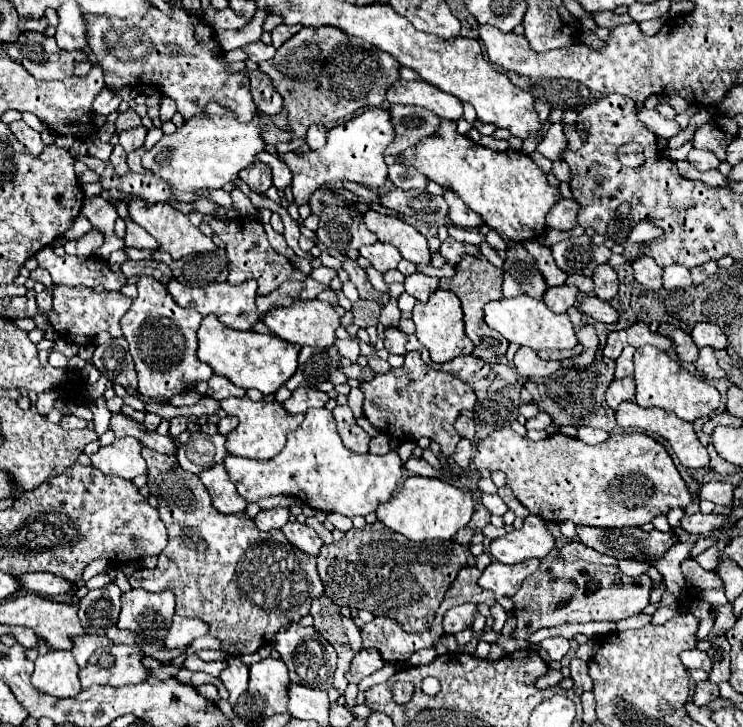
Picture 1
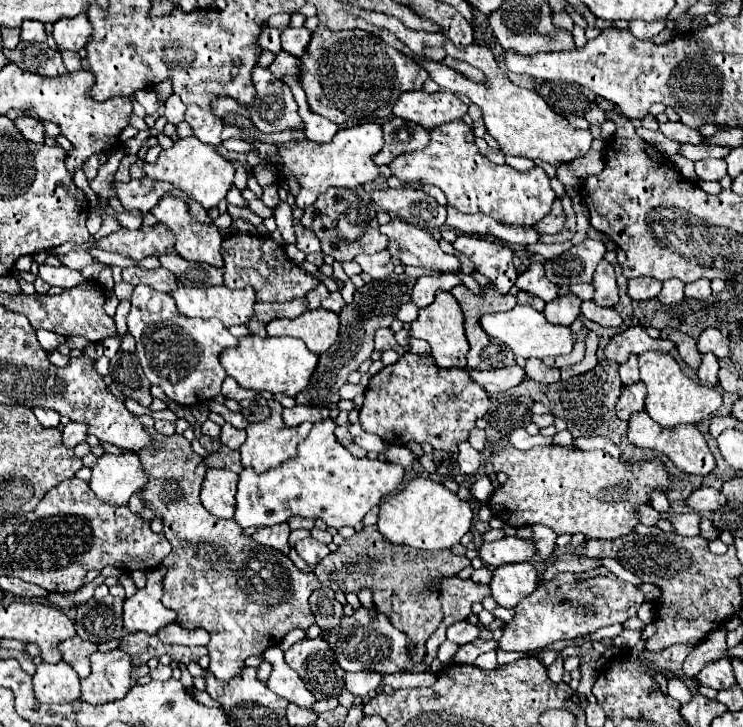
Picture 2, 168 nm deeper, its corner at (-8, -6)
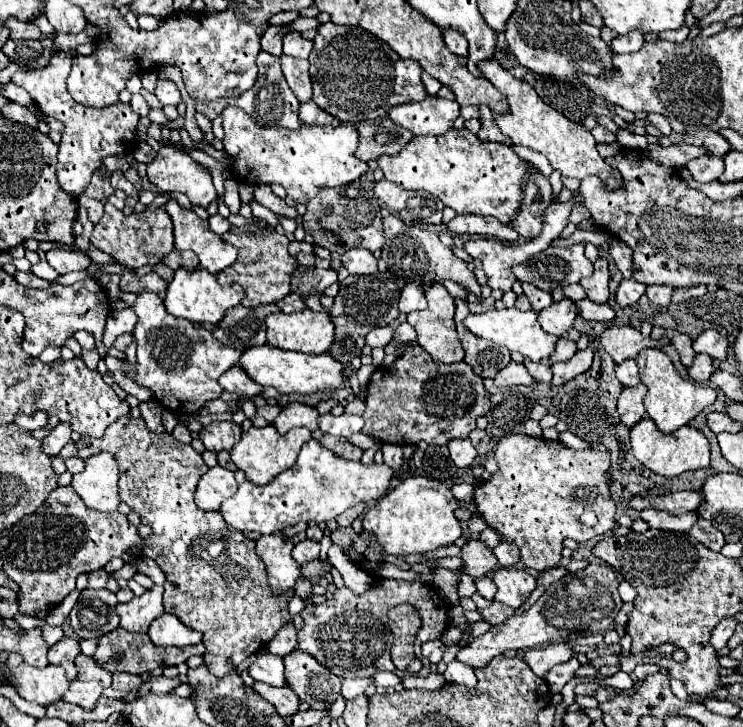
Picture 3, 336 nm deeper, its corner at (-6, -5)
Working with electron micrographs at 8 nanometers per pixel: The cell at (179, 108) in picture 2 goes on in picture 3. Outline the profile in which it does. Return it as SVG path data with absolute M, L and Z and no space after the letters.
M157 79L157 85L155 85L153 93L163 105L177 105L181 101L177 85L173 81L167 81L167 79Z

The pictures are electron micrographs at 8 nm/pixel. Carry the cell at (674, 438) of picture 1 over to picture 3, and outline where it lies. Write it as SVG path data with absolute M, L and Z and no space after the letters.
M643 419L631 429L631 449L647 469L663 477L675 477L691 469L709 467L709 441L701 431L689 425L665 435L657 429L657 425L651 419Z

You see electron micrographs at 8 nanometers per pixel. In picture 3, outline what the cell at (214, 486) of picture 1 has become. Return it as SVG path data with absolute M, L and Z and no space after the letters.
M211 467L197 485L195 503L203 511L219 511L221 503L237 491L237 481L231 471L225 467Z

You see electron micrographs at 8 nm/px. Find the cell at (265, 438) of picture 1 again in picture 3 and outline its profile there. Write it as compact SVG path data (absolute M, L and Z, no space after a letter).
M267 425L267 427L261 427L261 429L251 427L249 431L245 431L241 435L239 443L231 449L231 459L239 469L245 471L247 481L251 481L255 485L267 485L275 475L293 467L299 451L301 451L301 445L307 443L309 439L311 439L311 431L303 429L303 427L291 429L287 435L279 435L273 425Z

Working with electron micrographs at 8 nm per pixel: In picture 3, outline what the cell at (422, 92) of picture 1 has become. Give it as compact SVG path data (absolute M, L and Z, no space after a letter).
M429 95L419 103L403 103L389 109L389 117L413 135L443 135L459 117L459 105L457 101Z

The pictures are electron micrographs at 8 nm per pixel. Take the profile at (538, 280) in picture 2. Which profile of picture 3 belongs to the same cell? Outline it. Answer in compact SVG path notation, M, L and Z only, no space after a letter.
M523 285L523 291L525 291L525 295L527 295L527 299L529 299L531 307L533 307L533 311L537 311L537 313L553 303L551 293L535 289L535 285Z

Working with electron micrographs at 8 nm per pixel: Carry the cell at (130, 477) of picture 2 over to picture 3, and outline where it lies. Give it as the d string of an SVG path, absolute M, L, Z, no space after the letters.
M99 453L85 461L85 469L81 473L73 475L71 487L89 509L109 513L121 503L117 481L119 467L115 465L115 457L111 457L111 453Z

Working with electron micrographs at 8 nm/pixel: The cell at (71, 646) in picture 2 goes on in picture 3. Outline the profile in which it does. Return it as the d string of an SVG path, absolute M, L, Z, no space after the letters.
M65 637L63 641L59 641L57 645L53 645L51 649L49 649L49 653L47 653L47 659L49 659L49 663L53 663L53 665L61 665L63 669L65 669L65 675L67 675L67 679L69 681L73 681L75 679L75 657L81 653L81 649L79 649L79 643L75 641L75 639L69 639L69 637Z

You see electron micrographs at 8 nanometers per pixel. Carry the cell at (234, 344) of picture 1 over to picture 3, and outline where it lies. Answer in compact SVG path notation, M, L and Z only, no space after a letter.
M271 345L251 347L241 355L239 365L247 371L249 377L255 377L263 387L275 387L279 393L317 393L325 389L343 389L343 365L333 359L329 353L325 355L305 355L301 351L283 351Z

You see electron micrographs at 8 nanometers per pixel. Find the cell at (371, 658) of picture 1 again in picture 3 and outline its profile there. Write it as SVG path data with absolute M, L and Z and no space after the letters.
M343 679L341 695L345 699L353 699L359 695L365 695L365 689L371 685L371 679Z

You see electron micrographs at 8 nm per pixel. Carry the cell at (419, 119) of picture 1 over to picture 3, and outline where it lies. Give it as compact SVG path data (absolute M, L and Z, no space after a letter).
M383 119L379 125L359 123L359 147L355 149L355 157L361 161L371 161L381 155L399 153L409 141L411 131L395 125L391 119Z

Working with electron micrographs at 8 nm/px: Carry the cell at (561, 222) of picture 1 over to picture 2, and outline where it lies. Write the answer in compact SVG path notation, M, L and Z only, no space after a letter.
M557 198L557 202L553 202L551 212L549 212L541 222L537 222L535 230L537 230L539 234L557 234L557 232L563 228L563 224L565 224L565 212L563 212L561 202L559 202L559 198Z

